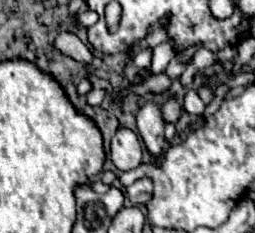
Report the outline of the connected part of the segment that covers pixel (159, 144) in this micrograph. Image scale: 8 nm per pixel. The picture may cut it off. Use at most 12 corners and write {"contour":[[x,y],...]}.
{"contour":[[154,104],[138,116],[138,132],[154,158],[160,158],[164,120]]}

